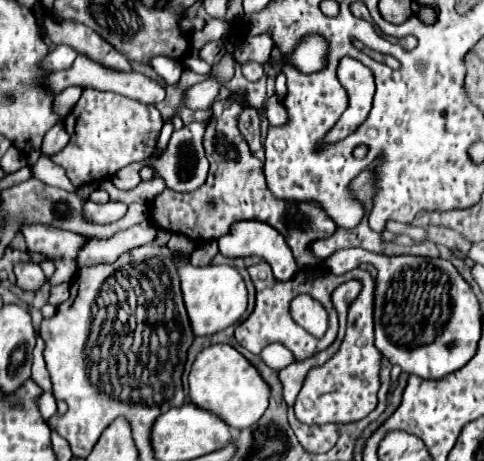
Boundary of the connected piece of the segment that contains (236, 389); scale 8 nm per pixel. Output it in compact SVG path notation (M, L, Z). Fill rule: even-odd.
M210 345L202 349L190 371L190 399L198 407L216 413L230 427L244 429L256 423L268 409L270 387L262 375L232 345Z

